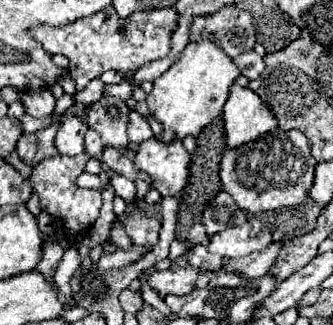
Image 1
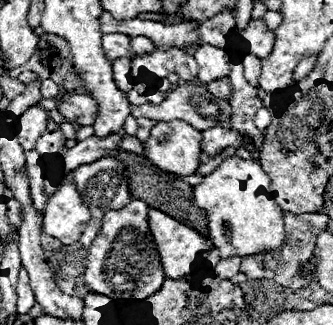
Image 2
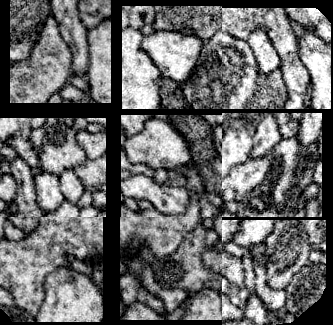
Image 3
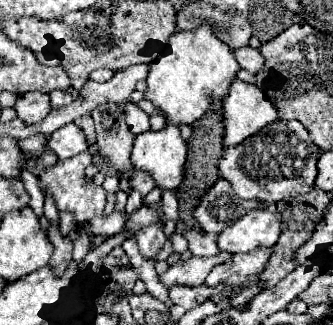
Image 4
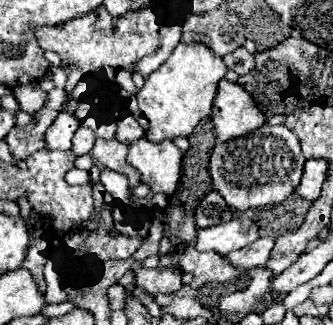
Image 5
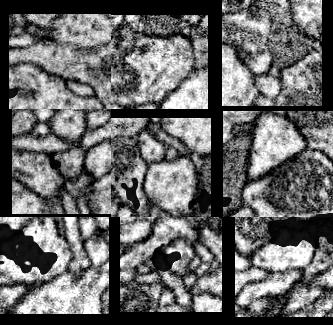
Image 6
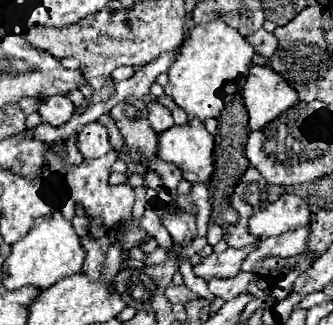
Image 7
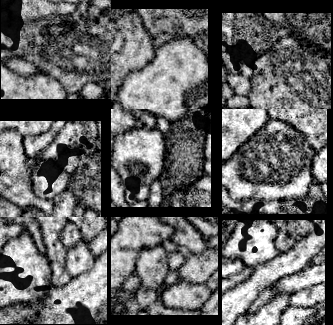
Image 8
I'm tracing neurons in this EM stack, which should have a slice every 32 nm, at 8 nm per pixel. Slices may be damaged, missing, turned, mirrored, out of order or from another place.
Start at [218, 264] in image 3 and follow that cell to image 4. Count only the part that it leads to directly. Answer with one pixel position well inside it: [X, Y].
[145, 302]

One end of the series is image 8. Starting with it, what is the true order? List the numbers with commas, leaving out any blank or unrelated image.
8, 2, 6, 4, 7, 1, 5, 3

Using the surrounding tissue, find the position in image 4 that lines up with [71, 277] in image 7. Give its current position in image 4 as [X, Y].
[34, 274]

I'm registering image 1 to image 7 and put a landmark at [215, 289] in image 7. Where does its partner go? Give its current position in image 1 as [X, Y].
[169, 303]

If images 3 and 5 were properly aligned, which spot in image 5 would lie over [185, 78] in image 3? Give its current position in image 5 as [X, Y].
[224, 136]

